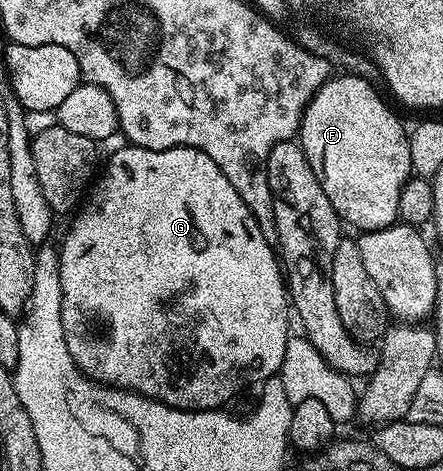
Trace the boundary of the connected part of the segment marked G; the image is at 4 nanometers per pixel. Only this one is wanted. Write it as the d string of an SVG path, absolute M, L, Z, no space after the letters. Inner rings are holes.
M124 146L105 164L105 173L96 181L95 187L92 189L91 195L88 197L87 203L76 213L77 221L69 228L69 233L65 236L65 241L59 245L60 270L61 270L61 298L66 309L78 308L81 312L90 312L93 316L98 316L103 323L109 327L109 341L106 342L105 348L93 348L93 344L89 340L85 340L81 345L76 345L75 359L77 368L84 376L88 376L90 380L96 380L98 384L107 384L115 388L128 388L131 392L137 392L140 396L149 396L152 400L163 402L172 408L188 408L190 410L217 410L228 402L232 396L237 396L244 390L248 384L260 385L269 379L270 376L276 376L281 371L281 363L285 360L285 351L287 350L287 342L291 335L289 329L289 316L291 320L291 301L287 295L287 281L283 275L282 265L279 263L278 253L275 251L274 245L269 244L268 240L263 236L263 230L259 226L259 222L253 217L253 212L243 202L243 198L239 194L239 190L235 190L235 186L231 186L231 182L227 178L227 174L223 174L223 170L219 170L219 166L215 166L215 162L211 162L211 158L207 158L207 154L203 154L197 148L168 148L167 150L151 150L150 148L139 148L136 146Z

